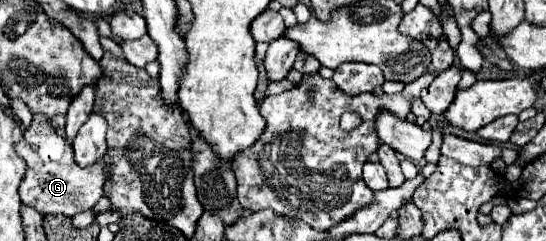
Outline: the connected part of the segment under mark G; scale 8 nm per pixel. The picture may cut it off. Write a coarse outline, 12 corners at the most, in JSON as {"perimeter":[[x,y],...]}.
{"perimeter":[[34,115],[16,153],[20,201],[72,217],[102,197],[106,163],[78,167],[64,127]]}

